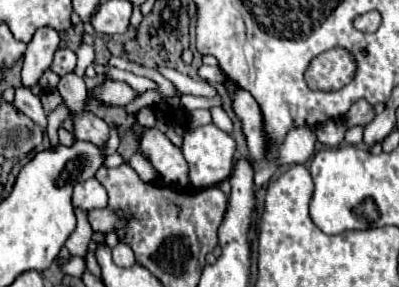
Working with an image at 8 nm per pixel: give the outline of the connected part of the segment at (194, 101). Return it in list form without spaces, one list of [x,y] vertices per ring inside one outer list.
[[[182,96],[182,102],[180,102],[180,108],[184,112],[196,110],[196,108],[210,108],[210,106],[220,106],[220,98],[216,96],[214,100],[206,100],[200,96]]]

